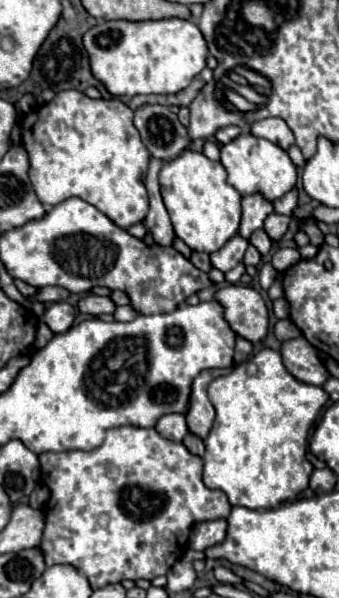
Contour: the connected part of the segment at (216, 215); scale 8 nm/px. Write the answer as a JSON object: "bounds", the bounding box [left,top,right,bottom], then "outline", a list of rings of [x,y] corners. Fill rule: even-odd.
{"bounds":[159,150,241,254],"outline":[[[185,150],[177,156],[177,160],[163,164],[159,186],[175,236],[191,250],[211,254],[223,248],[225,242],[237,234],[241,220],[241,196],[231,184],[227,184],[227,172],[221,162],[213,162],[201,152]]]}

